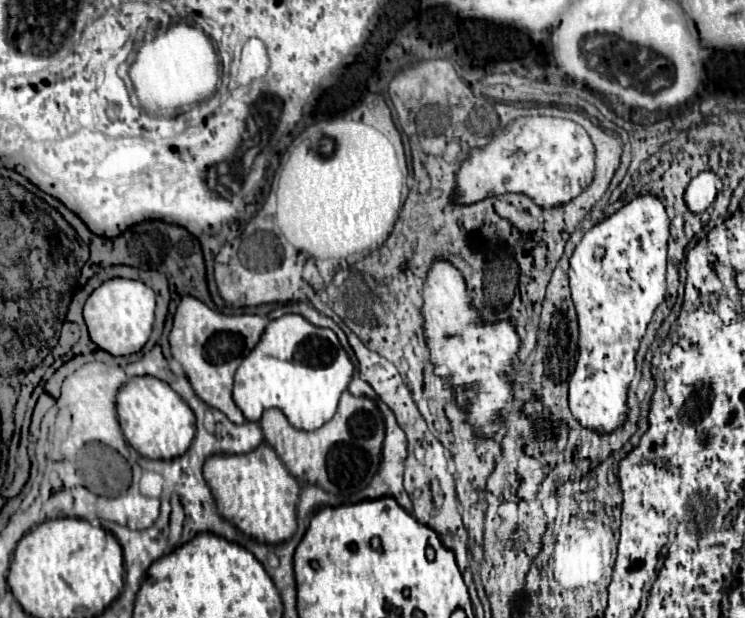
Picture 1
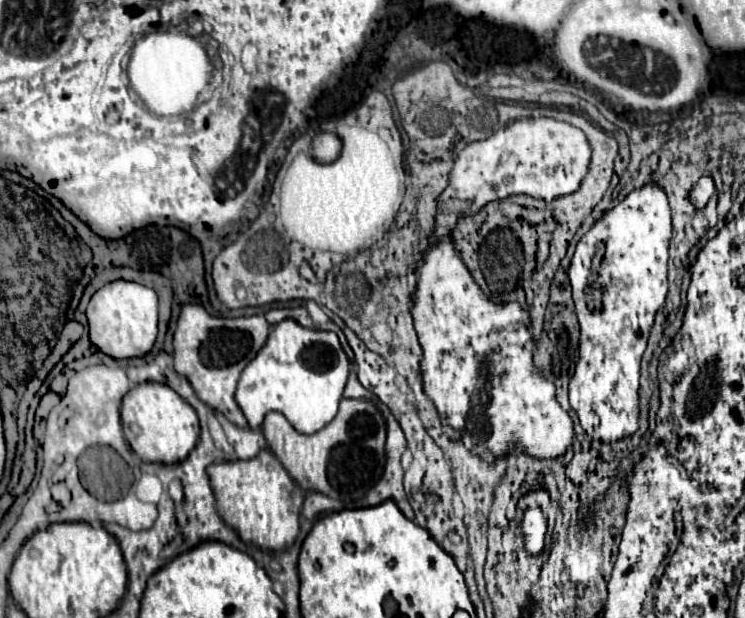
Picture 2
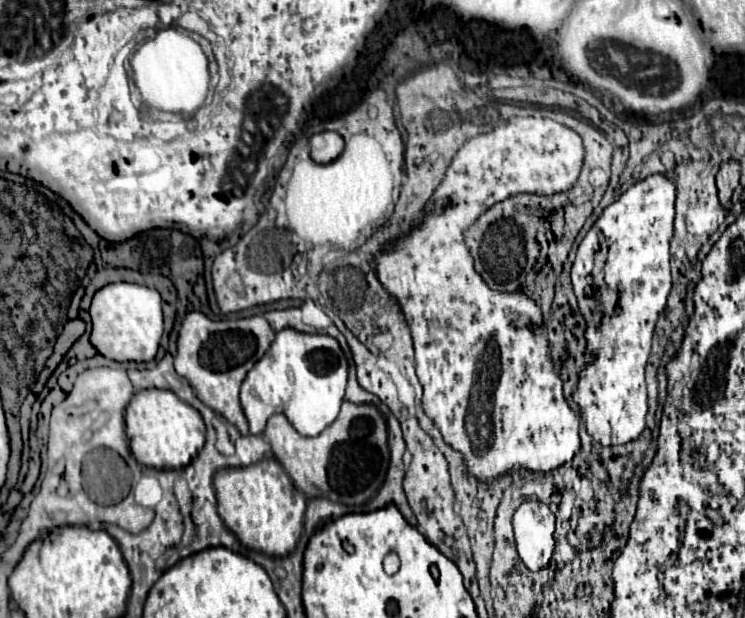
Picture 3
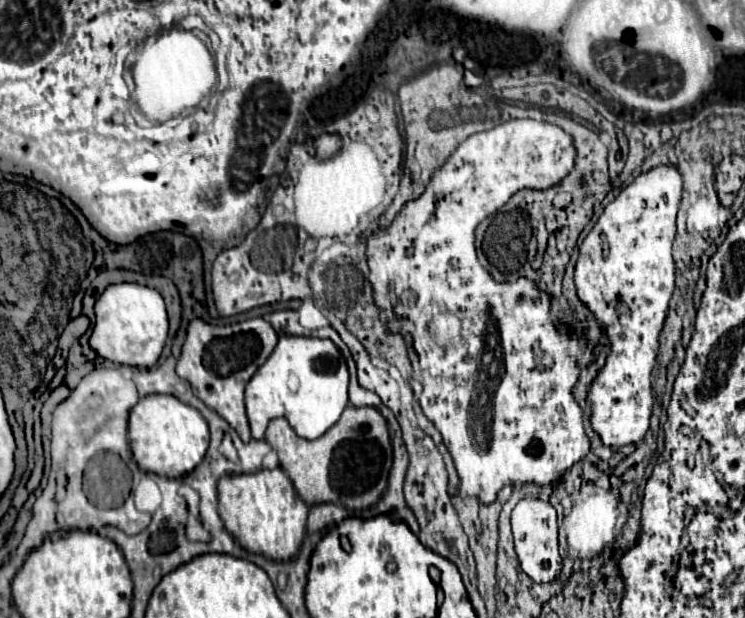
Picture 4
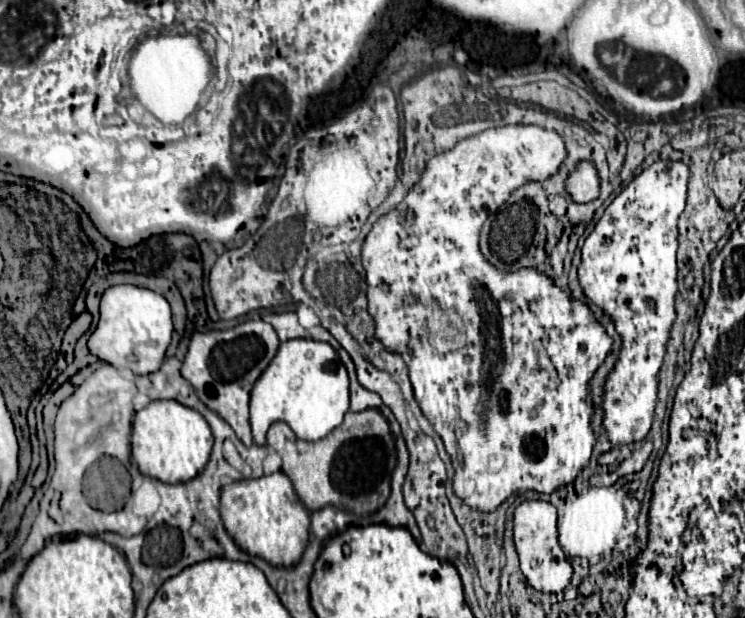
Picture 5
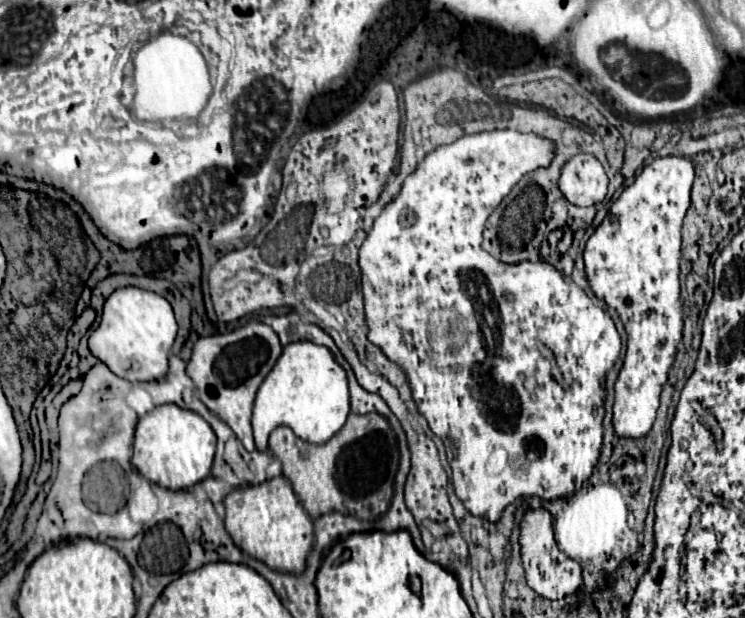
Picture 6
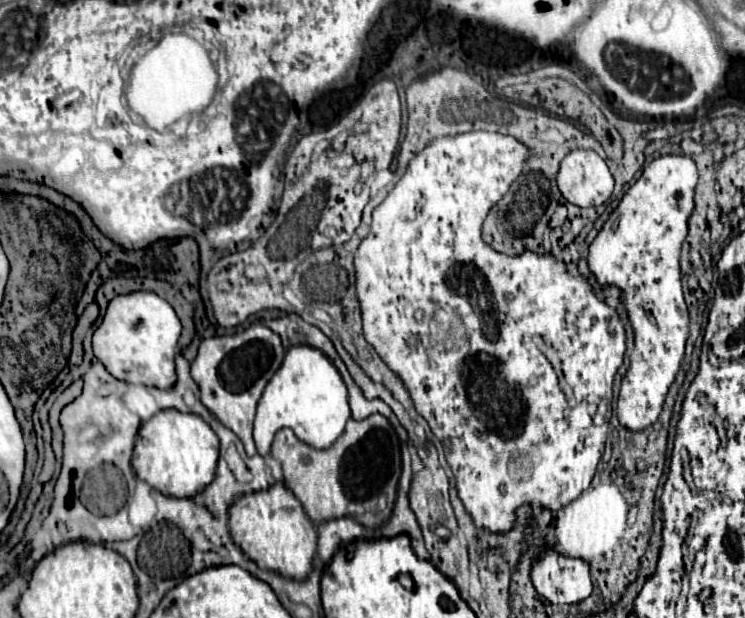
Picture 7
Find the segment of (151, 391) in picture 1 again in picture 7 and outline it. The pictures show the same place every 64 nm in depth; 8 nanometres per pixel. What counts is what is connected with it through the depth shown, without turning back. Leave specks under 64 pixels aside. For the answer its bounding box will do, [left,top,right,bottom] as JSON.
[132,408,218,496]

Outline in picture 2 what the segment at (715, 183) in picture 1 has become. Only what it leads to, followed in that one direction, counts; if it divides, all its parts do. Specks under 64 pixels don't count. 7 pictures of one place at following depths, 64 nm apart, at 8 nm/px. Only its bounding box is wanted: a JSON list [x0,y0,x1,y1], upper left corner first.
[690,176,716,208]

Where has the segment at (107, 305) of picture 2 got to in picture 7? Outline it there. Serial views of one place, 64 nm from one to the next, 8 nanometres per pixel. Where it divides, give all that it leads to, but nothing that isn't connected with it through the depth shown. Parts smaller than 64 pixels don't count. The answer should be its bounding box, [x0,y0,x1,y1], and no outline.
[92,292,182,388]

